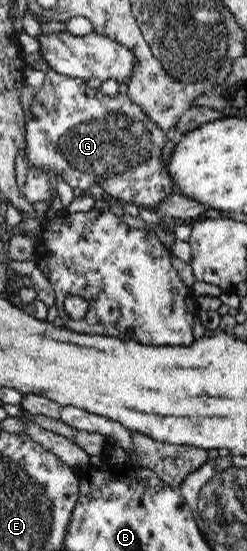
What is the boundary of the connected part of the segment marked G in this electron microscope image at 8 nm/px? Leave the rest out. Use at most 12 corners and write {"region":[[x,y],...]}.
{"region":[[48,69],[29,166],[155,209],[169,131],[128,94]]}

